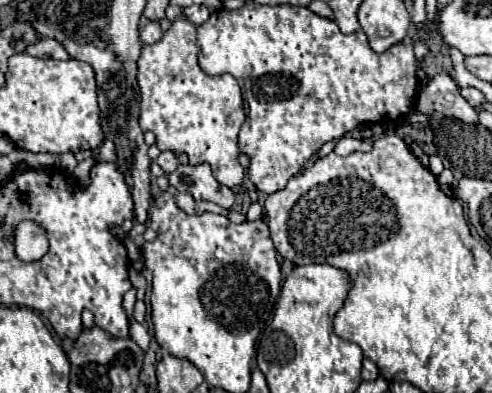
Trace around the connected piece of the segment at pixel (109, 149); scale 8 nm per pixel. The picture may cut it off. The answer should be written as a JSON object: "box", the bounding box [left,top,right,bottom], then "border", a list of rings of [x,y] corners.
{"box":[95,140,115,162],"border":[[[111,140],[103,142],[103,146],[99,148],[99,156],[95,160],[97,162],[113,162],[115,160],[115,146]]]}

